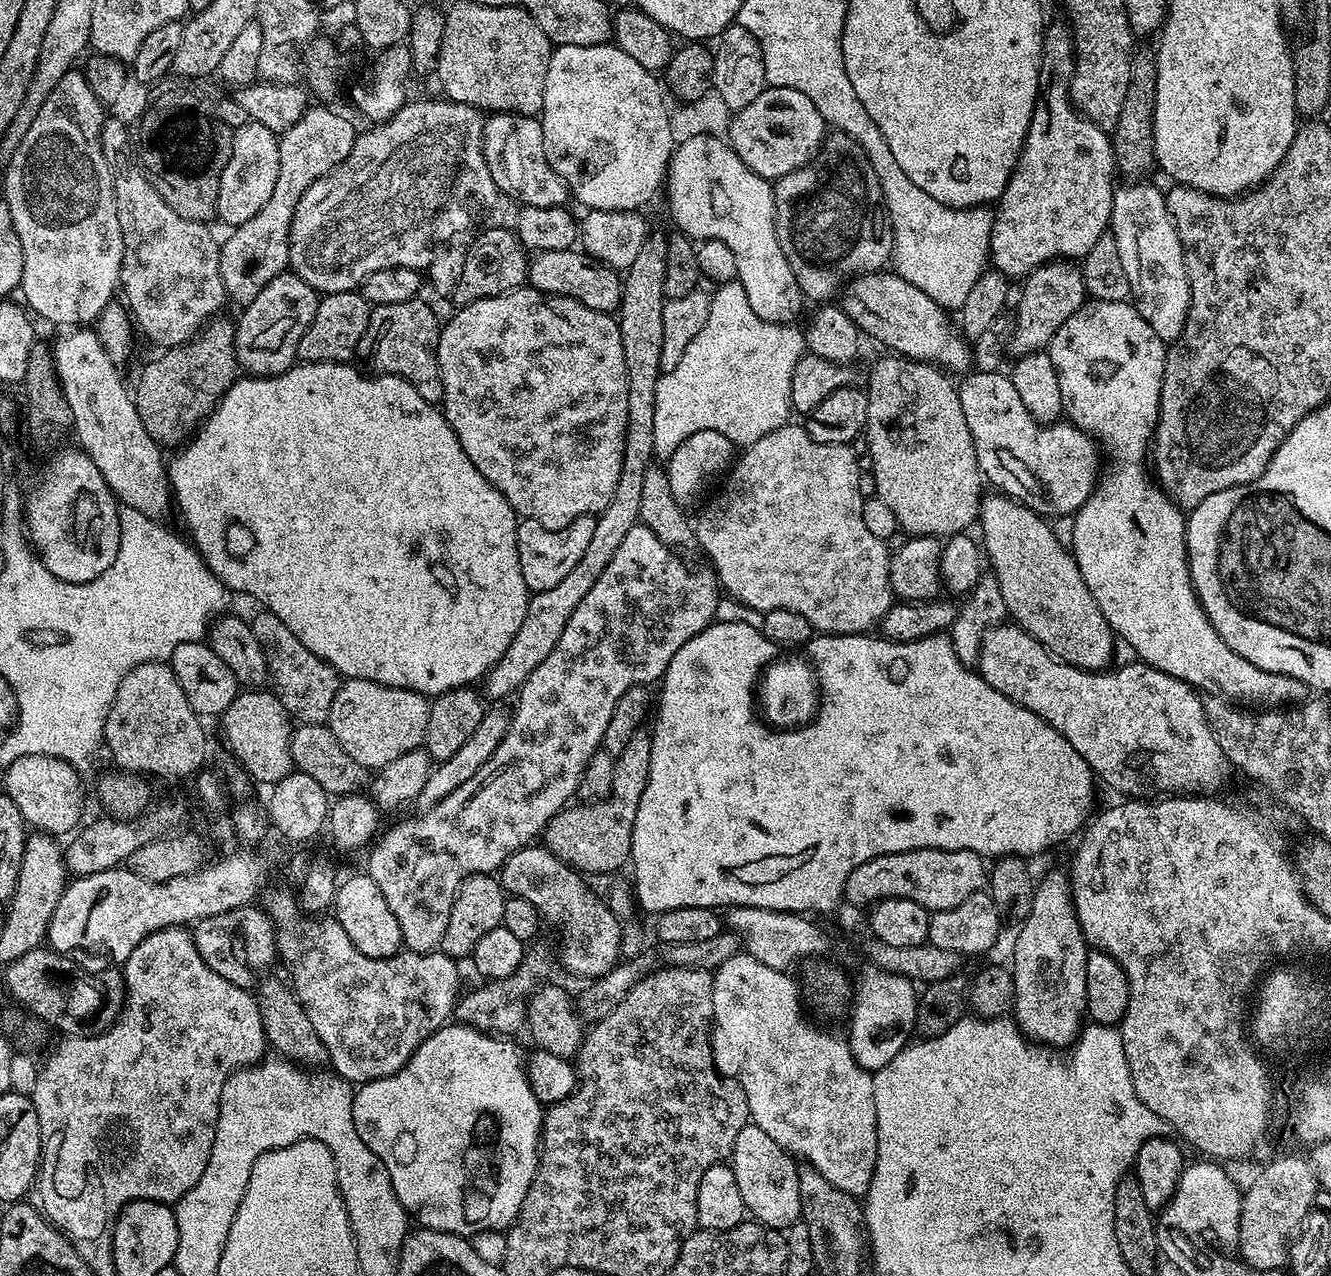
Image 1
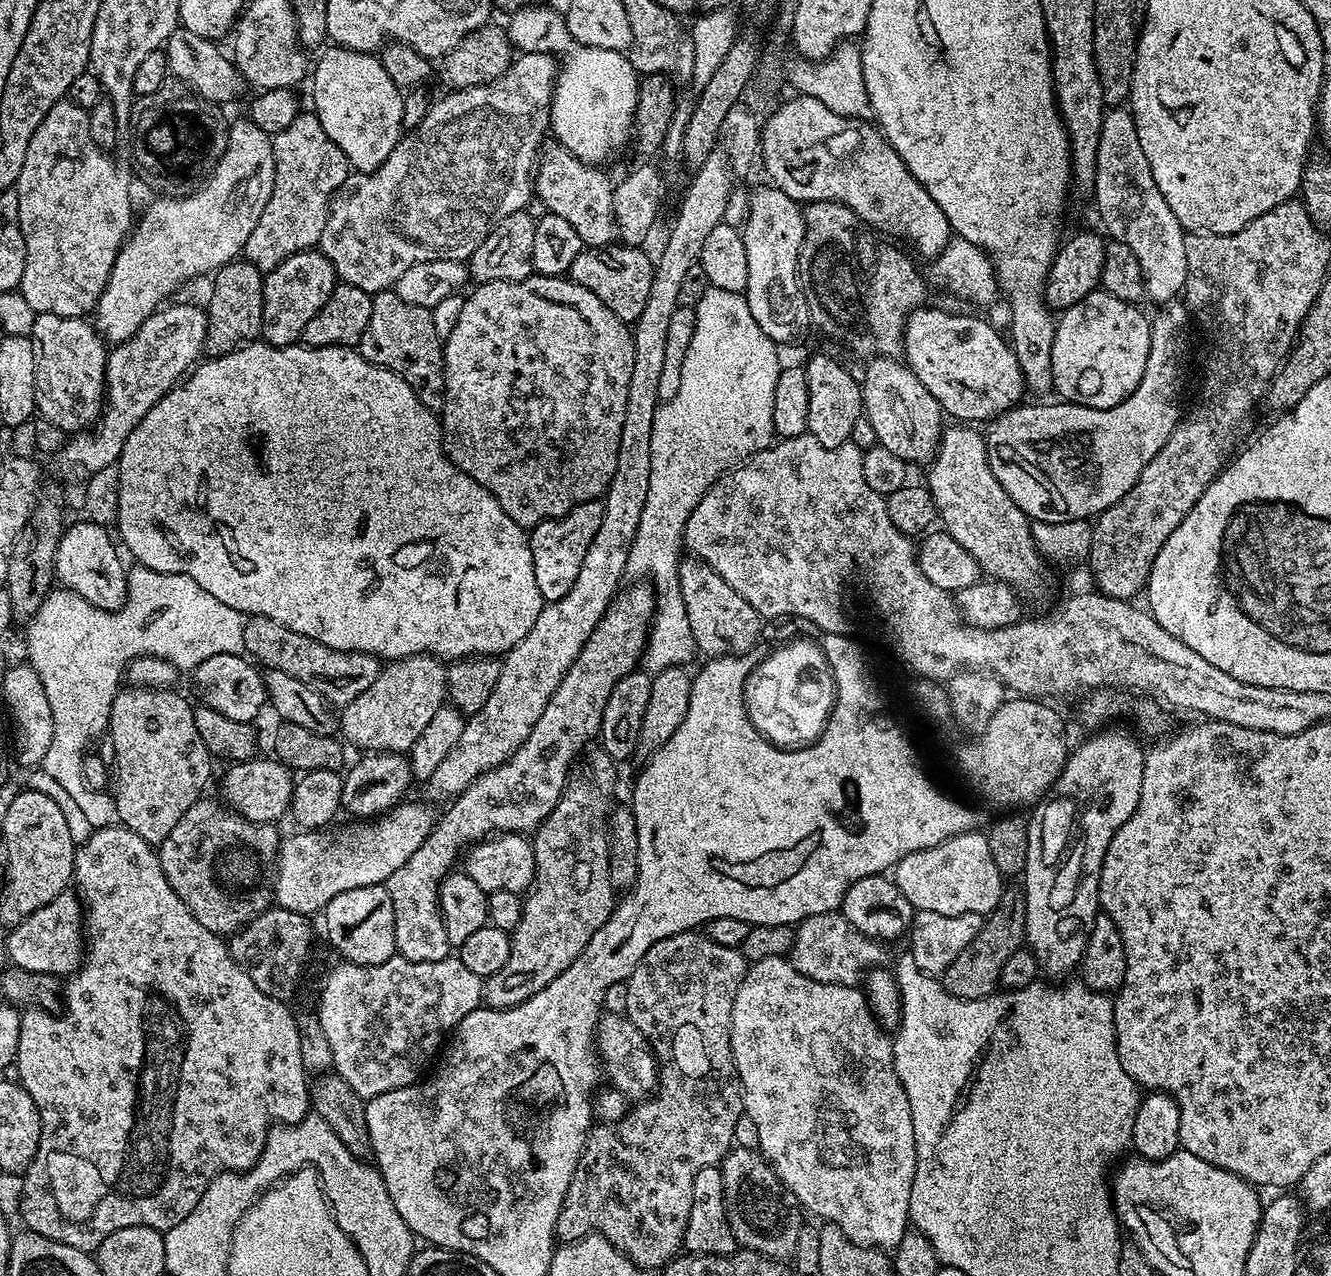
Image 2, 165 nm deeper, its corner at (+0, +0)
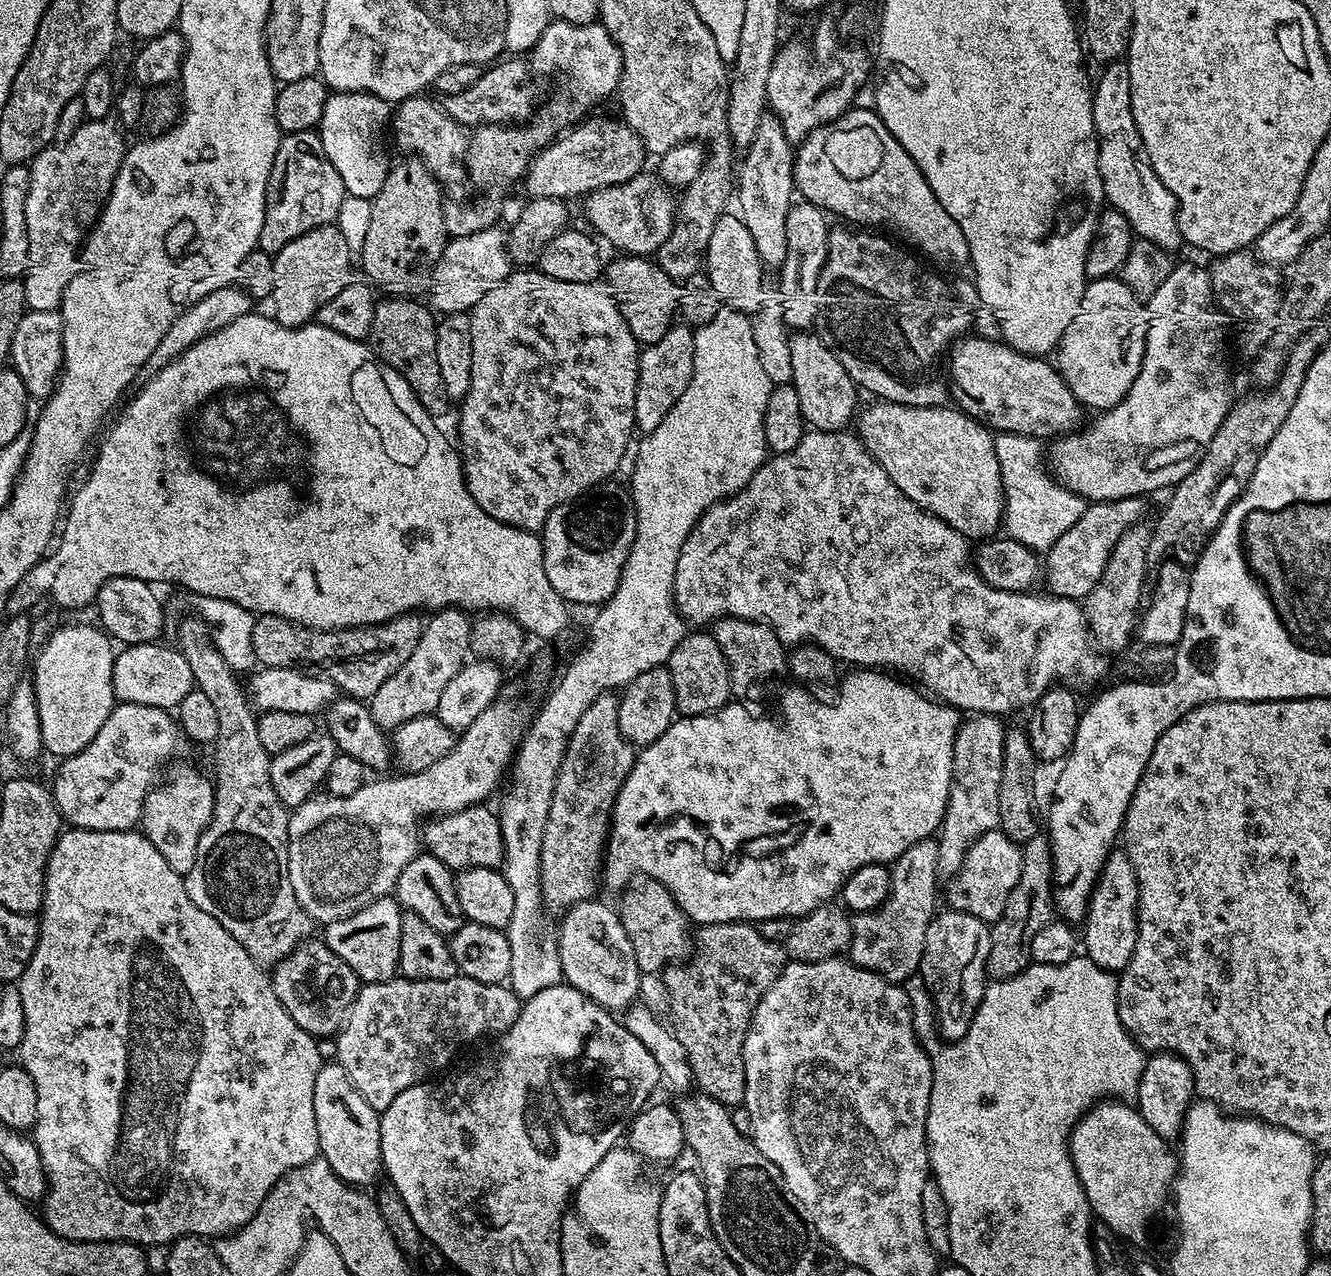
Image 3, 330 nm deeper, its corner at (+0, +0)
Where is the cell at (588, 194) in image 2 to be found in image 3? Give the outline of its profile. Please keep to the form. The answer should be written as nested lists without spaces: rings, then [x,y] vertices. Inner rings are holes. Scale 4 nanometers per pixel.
[[[641,174],[625,184],[598,188],[583,201],[584,212],[592,223],[591,231],[601,241],[609,240],[614,247],[633,256],[651,257],[670,238],[676,222],[677,201],[672,200],[669,185],[658,182],[655,175]]]

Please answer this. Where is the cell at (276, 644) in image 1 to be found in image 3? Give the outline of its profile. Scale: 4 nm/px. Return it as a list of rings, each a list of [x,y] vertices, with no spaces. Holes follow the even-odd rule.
[[[409,614],[395,616],[393,620],[387,620],[385,624],[371,624],[365,628],[335,628],[334,630],[318,630],[307,628],[301,624],[290,622],[281,616],[257,615],[254,622],[254,654],[257,665],[266,668],[299,668],[302,672],[324,676],[345,697],[354,700],[371,701],[372,695],[414,654],[414,646],[418,646],[418,638],[425,626],[419,615]],[[344,664],[360,664],[352,666],[352,678],[346,682],[336,680],[336,676],[330,678],[332,672],[338,672],[336,668]]]

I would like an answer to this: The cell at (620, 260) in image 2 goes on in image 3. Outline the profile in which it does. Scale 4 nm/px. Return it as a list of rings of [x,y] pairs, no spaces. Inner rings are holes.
[[[620,254],[617,260],[607,261],[606,280],[608,276],[607,291],[618,306],[622,318],[630,326],[636,343],[647,346],[658,342],[666,330],[670,330],[678,316],[680,302],[680,289],[677,281],[666,274],[655,259],[646,256],[633,256]]]

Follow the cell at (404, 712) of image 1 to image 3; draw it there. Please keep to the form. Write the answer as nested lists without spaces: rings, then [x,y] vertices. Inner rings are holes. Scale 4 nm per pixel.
[[[442,608],[429,616],[432,617],[427,617],[418,646],[414,646],[414,654],[410,654],[410,658],[406,658],[406,662],[402,662],[402,666],[398,666],[398,670],[394,670],[394,674],[390,674],[372,695],[372,717],[380,728],[395,730],[402,722],[410,722],[410,718],[433,715],[450,678],[454,678],[469,659],[472,633],[469,613],[462,608]]]

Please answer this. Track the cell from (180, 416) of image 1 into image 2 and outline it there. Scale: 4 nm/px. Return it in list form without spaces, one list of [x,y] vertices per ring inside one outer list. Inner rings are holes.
[[[237,258],[217,268],[212,280],[212,293],[208,296],[208,339],[206,348],[212,356],[225,356],[235,348],[243,348],[261,339],[262,302],[264,301],[265,273],[257,270],[252,263]]]

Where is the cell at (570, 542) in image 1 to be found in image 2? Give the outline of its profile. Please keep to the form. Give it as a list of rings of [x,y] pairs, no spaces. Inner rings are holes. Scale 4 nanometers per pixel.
[[[587,500],[557,520],[543,520],[531,529],[528,545],[532,551],[534,579],[544,601],[562,598],[566,590],[574,586],[574,578],[578,578],[578,570],[582,570],[582,558],[586,558],[586,550],[590,550],[590,542],[594,542],[598,526],[602,526],[603,513],[604,506],[600,500]]]

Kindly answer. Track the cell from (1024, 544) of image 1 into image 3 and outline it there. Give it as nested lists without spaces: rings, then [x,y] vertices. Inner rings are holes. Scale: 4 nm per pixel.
[[[887,402],[872,403],[876,404],[859,413],[858,435],[865,450],[880,463],[886,474],[890,474],[894,486],[898,486],[898,490],[902,490],[902,494],[906,494],[906,498],[913,500],[919,508],[925,508],[931,516],[937,516],[969,541],[983,542],[995,537],[1004,523],[1004,487],[1002,474],[998,470],[993,433],[956,406],[919,408]]]

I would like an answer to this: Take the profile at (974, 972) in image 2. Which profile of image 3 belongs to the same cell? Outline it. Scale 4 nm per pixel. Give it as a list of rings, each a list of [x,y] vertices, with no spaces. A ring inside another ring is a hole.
[[[1037,834],[1030,838],[1030,842],[1022,845],[1022,870],[1018,874],[1018,882],[1014,882],[1014,890],[1010,890],[1010,898],[1006,898],[1006,910],[991,925],[990,954],[986,958],[986,972],[992,980],[1005,980],[1011,976],[1017,976],[1023,968],[1027,968],[1032,955],[1030,954],[1030,942],[1034,942],[1034,934],[1042,930],[1053,919],[1054,913],[1054,885],[1052,882],[1052,847],[1048,844],[1048,837]]]

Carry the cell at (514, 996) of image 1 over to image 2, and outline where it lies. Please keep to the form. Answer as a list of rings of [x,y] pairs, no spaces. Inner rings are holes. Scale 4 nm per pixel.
[[[599,746],[589,747],[573,764],[572,769],[569,770],[568,777],[564,783],[564,789],[554,806],[554,810],[550,810],[550,814],[540,823],[539,828],[536,829],[531,837],[534,862],[536,863],[536,878],[530,891],[523,897],[524,909],[522,910],[522,918],[518,922],[516,929],[510,934],[512,949],[510,950],[510,958],[506,958],[506,966],[502,966],[502,970],[498,970],[498,974],[494,974],[484,980],[483,1003],[487,1007],[513,1008],[522,1002],[526,1002],[526,998],[538,994],[538,990],[550,986],[550,982],[554,982],[554,978],[558,978],[558,974],[562,974],[562,970],[566,970],[566,966],[574,963],[578,958],[578,954],[582,954],[582,950],[586,950],[586,942],[590,942],[590,938],[594,938],[594,934],[598,934],[598,930],[610,918],[613,908],[616,907],[618,896],[610,882],[610,858],[608,857],[608,818],[614,807],[612,795],[616,792],[616,768],[618,768],[617,761],[612,760],[610,754],[606,754],[604,748]]]

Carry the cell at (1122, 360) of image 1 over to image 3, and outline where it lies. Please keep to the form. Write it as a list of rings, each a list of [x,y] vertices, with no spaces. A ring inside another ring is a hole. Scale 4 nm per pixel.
[[[1118,278],[1085,283],[1078,314],[1066,326],[1066,334],[1054,352],[1060,377],[1085,409],[1107,410],[1126,398],[1144,361],[1147,333],[1145,301],[1137,298],[1130,286]]]

